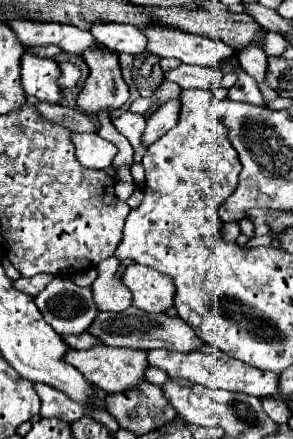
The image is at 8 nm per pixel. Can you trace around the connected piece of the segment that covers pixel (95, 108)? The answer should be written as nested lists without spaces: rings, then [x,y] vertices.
[[[87,53],[85,63],[89,65],[89,77],[85,81],[83,91],[77,97],[77,107],[89,117],[97,117],[103,111],[119,109],[129,99],[129,87],[121,77],[121,69],[117,63],[117,53]]]

